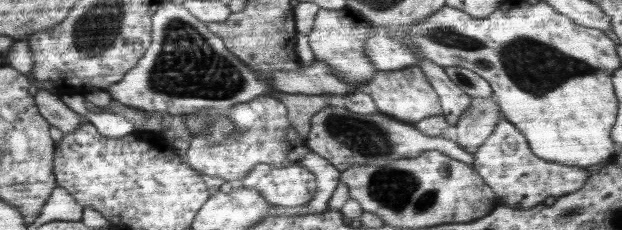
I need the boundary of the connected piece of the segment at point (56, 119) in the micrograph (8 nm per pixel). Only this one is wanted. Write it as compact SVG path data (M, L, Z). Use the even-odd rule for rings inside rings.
M36 89L36 105L40 113L63 134L76 131L86 118L68 108L60 96L44 89Z

